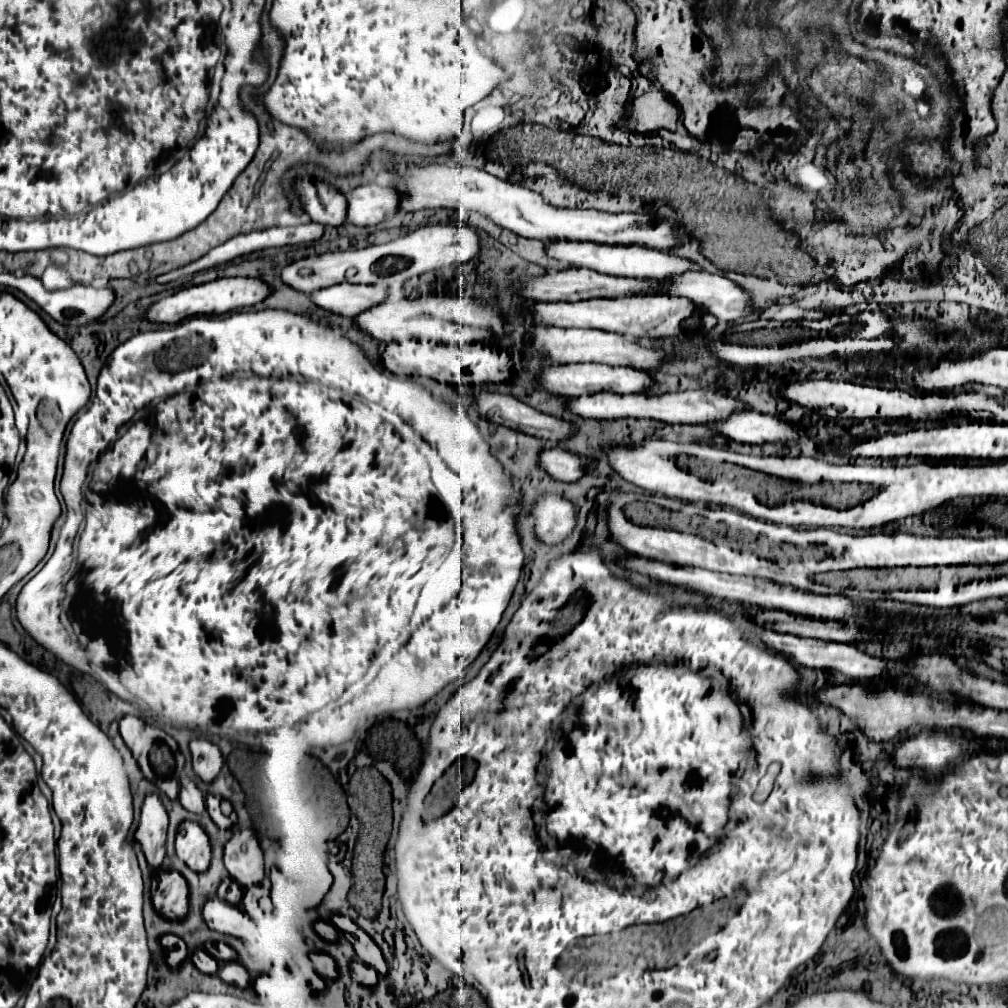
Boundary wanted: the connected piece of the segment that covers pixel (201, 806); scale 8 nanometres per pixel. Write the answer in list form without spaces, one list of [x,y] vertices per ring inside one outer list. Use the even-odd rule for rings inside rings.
[[[186,776],[180,778],[180,804],[194,814],[206,812],[206,802],[204,802],[204,794],[196,788],[194,782],[190,782]]]

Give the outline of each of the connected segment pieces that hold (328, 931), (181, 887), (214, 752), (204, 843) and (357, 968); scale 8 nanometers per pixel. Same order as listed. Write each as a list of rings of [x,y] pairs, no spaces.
[[[318,920],[316,922],[316,926],[314,926],[314,930],[324,938],[324,940],[328,940],[328,942],[336,942],[338,940],[338,930],[332,926],[332,924],[328,924],[328,922],[322,922],[322,920]]]
[[[176,870],[156,872],[152,878],[152,904],[154,910],[166,920],[182,920],[188,912],[188,884]]]
[[[194,738],[190,742],[190,752],[192,752],[192,764],[194,764],[196,776],[202,782],[214,782],[224,764],[224,758],[218,746],[214,746],[204,738]]]
[[[182,822],[176,834],[176,856],[192,868],[192,872],[206,872],[210,866],[210,840],[196,822]]]
[[[354,960],[350,966],[352,972],[352,980],[364,988],[374,988],[378,982],[378,974],[374,968],[368,968],[366,964],[362,964],[360,960]]]

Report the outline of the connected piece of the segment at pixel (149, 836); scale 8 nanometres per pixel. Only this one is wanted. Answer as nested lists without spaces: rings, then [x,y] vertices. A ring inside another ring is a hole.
[[[148,794],[142,806],[140,826],[136,830],[136,840],[142,846],[142,852],[152,868],[160,868],[164,860],[164,842],[166,842],[168,814],[156,794]]]

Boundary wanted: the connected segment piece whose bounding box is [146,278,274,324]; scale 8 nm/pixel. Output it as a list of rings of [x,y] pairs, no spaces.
[[[220,278],[214,282],[206,282],[200,286],[192,286],[186,290],[176,292],[174,296],[168,296],[160,302],[156,302],[146,318],[154,320],[154,322],[164,322],[164,324],[176,324],[188,316],[198,316],[198,314],[224,314],[242,306],[254,306],[262,300],[266,300],[268,296],[274,294],[274,288],[270,284],[266,284],[260,278]]]

